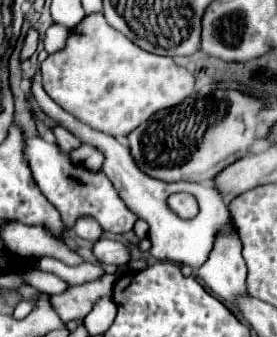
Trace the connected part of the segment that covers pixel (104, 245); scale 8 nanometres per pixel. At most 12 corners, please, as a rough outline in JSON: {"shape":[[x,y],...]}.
{"shape":[[96,240],[94,254],[102,264],[124,266],[130,248],[118,240]]}

